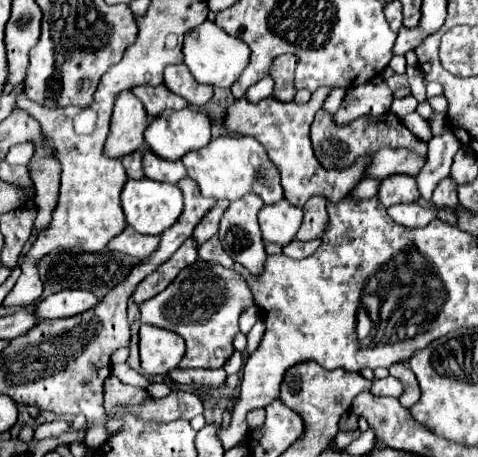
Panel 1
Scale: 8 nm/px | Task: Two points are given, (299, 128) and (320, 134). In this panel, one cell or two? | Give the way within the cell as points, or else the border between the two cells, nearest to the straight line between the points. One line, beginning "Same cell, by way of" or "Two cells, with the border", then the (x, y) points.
Two cells, with the border (322, 108), (314, 115), (309, 138), (320, 165), (324, 169), (344, 170), (351, 168), (357, 160), (367, 156), (370, 157)

